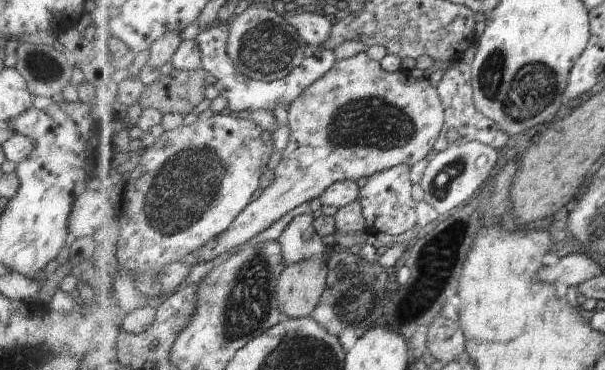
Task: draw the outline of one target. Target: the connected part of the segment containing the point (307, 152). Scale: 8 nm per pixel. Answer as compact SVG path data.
M366 52L338 60L324 77L314 83L304 95L298 96L289 107L290 143L274 169L273 182L263 190L259 198L250 202L226 232L197 249L198 259L213 262L222 254L248 244L258 234L280 221L286 213L306 201L319 198L336 182L369 178L398 164L416 165L435 149L434 144L444 128L445 106L438 88L432 87L426 78L414 79L403 70L388 73L379 62L370 59Z

